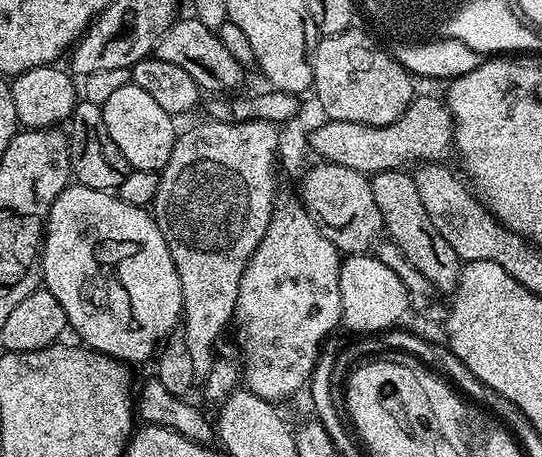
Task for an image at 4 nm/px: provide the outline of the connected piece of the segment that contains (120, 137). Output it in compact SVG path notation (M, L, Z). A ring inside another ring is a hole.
M129 82L119 87L102 105L102 118L106 122L106 130L110 130L110 138L114 138L118 150L122 150L122 158L126 158L129 169L138 172L161 173L170 161L178 135L177 121L142 86Z

